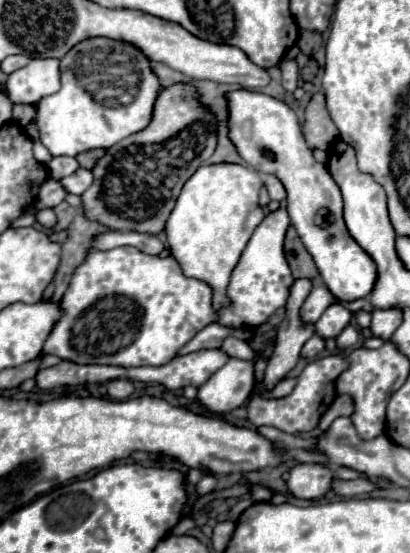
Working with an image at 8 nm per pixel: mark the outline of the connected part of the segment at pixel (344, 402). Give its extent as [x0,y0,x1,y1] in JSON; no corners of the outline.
[318,396,354,432]

